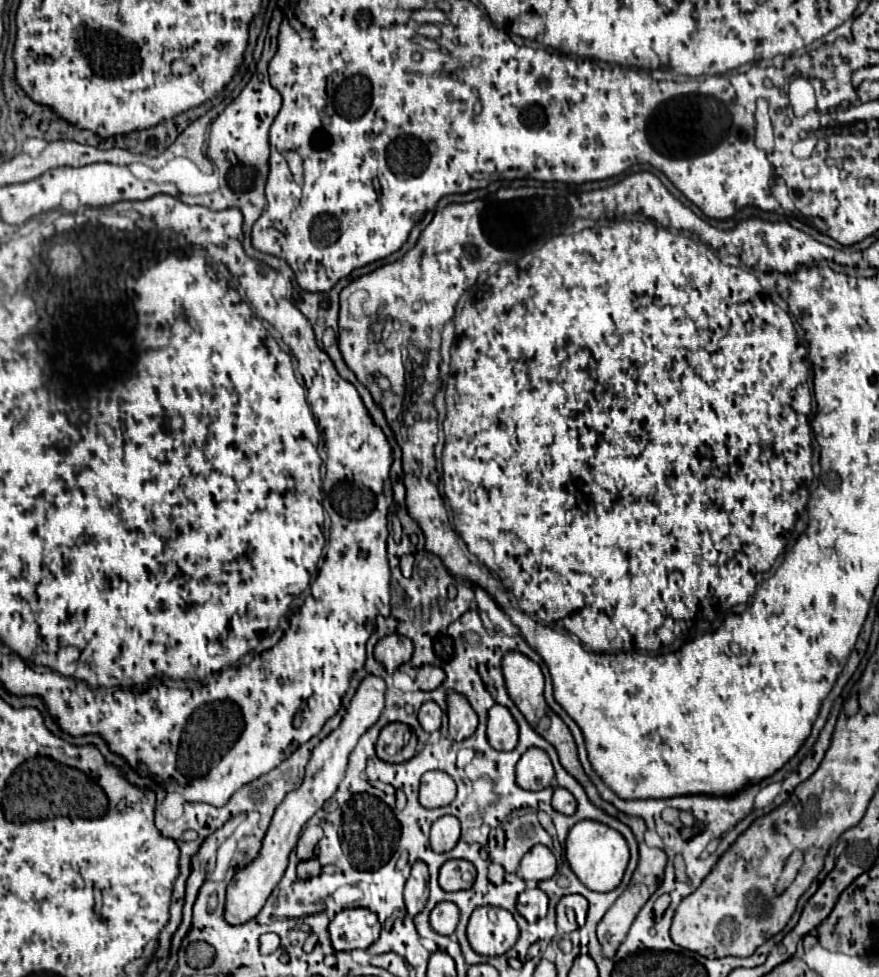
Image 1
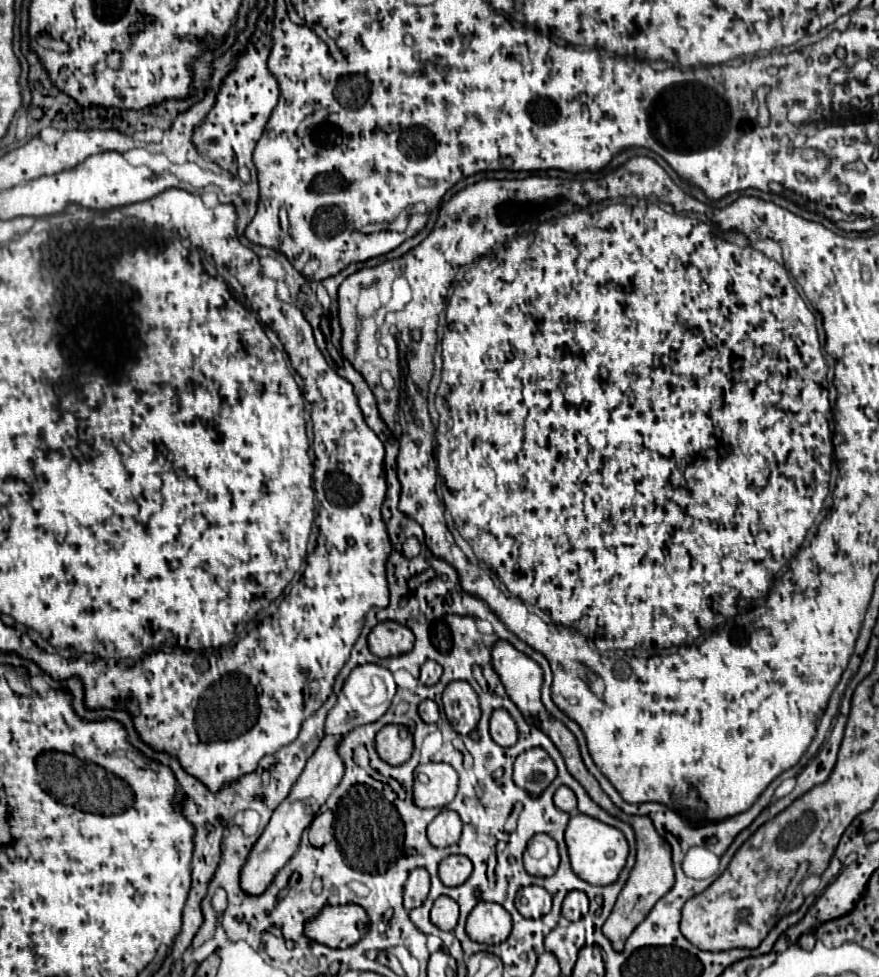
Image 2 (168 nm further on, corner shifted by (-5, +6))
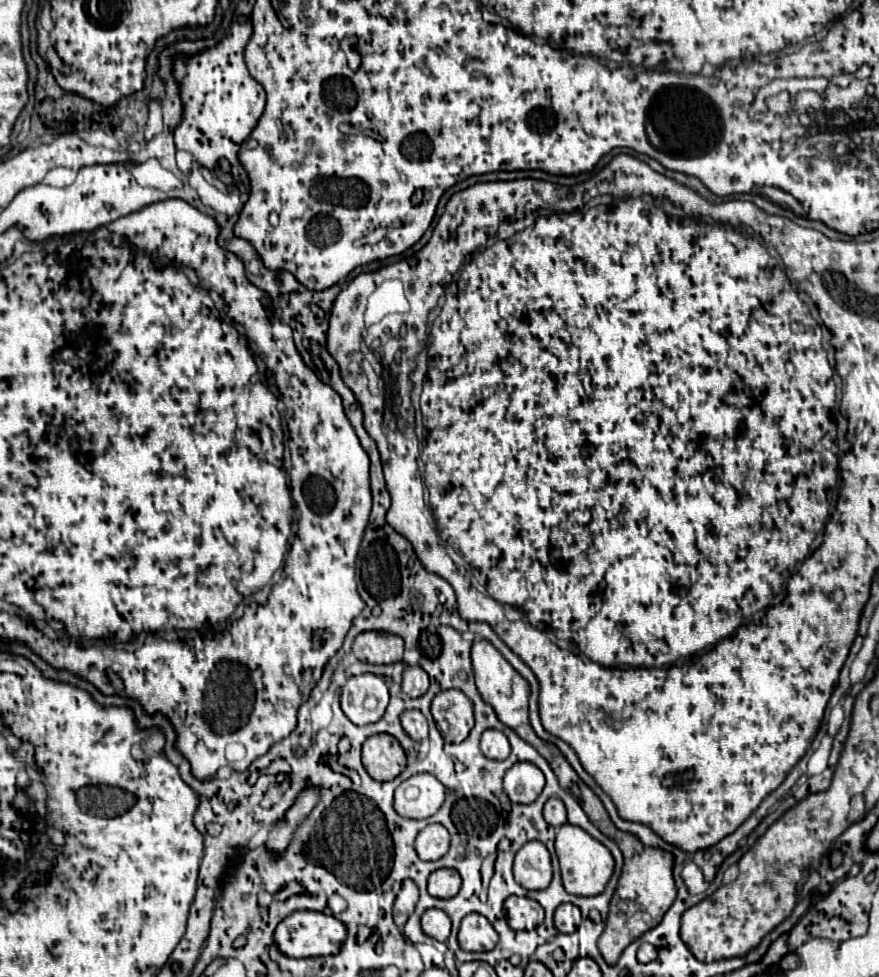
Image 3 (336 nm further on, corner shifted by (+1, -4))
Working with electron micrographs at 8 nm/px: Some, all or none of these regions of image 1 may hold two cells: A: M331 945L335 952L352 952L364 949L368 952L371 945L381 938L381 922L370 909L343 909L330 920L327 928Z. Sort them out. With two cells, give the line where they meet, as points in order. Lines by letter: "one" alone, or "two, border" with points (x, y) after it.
A: one

